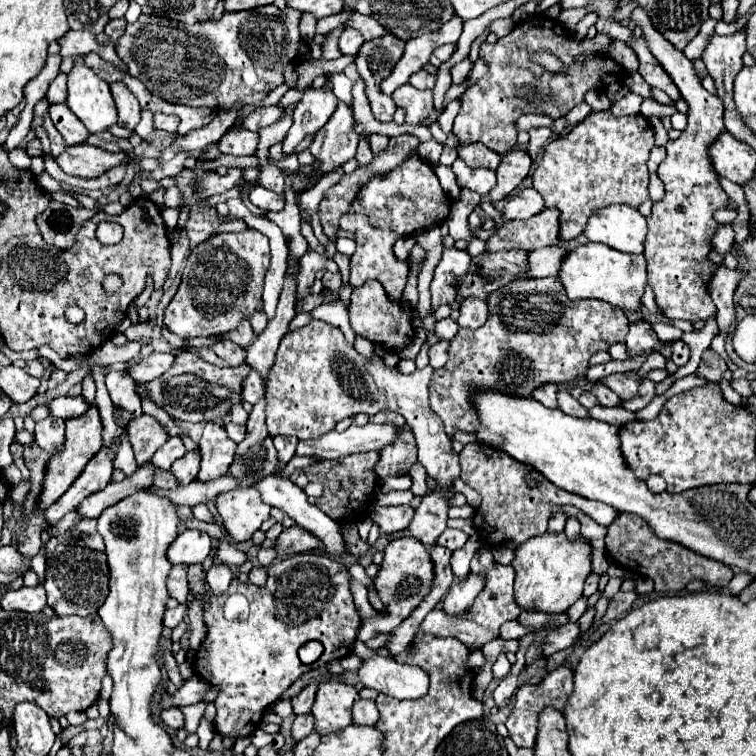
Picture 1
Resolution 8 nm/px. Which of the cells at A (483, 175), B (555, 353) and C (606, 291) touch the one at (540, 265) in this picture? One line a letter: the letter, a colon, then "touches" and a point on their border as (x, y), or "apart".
A: apart
B: touches (536, 277)
C: touches (560, 263)

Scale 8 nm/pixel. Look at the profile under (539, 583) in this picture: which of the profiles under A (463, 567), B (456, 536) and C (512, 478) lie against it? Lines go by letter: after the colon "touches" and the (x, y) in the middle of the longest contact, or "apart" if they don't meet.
A: apart
B: apart
C: touches (531, 537)

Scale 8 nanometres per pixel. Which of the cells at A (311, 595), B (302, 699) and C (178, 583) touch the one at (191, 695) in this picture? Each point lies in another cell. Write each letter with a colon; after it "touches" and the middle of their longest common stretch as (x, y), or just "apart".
A: touches (204, 680)
B: apart
C: apart

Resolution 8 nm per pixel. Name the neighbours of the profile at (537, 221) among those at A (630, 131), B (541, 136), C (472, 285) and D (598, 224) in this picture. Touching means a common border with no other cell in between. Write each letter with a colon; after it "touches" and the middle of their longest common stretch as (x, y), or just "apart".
A: touches (558, 219)
B: apart
C: touches (507, 250)
D: apart

